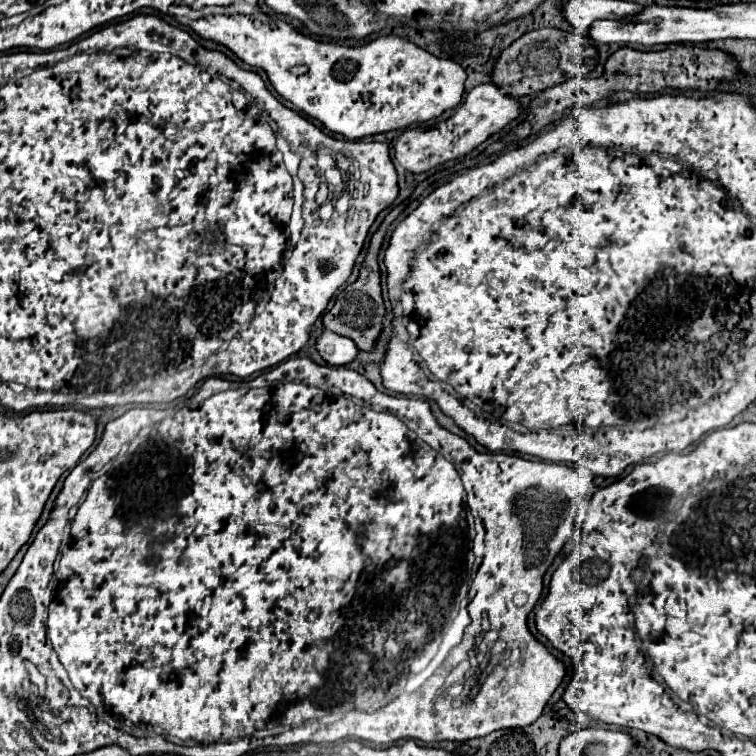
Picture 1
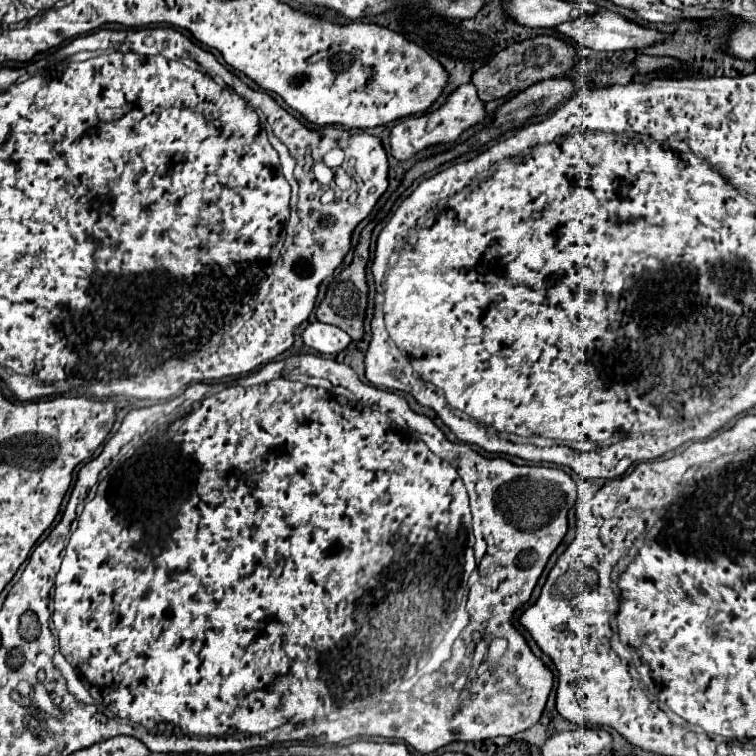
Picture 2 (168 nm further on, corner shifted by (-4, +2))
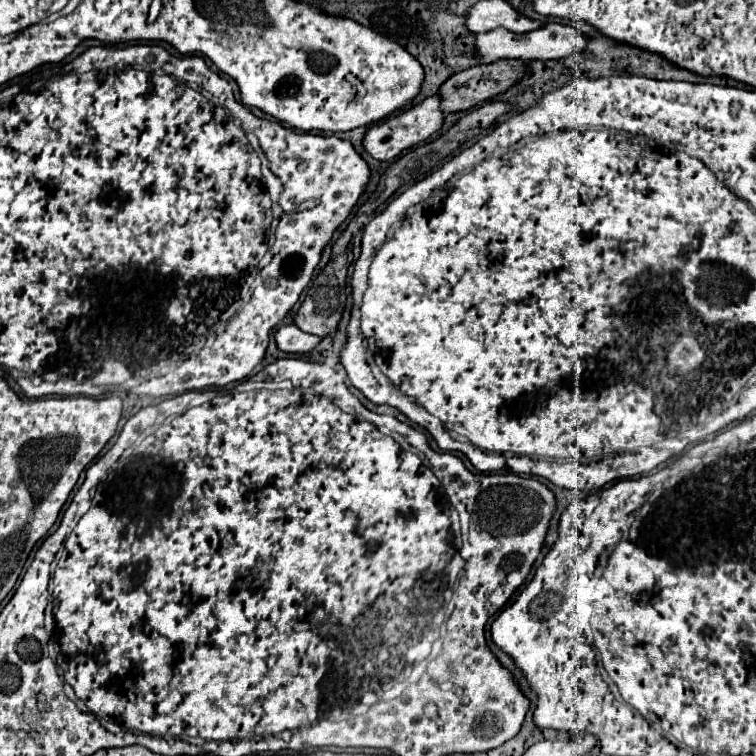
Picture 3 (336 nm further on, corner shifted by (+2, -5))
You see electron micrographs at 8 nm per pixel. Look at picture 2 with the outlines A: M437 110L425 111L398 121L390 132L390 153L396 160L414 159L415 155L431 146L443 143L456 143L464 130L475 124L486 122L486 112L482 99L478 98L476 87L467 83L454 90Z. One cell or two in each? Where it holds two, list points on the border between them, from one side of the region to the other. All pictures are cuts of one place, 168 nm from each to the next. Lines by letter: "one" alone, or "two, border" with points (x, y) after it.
A: one

